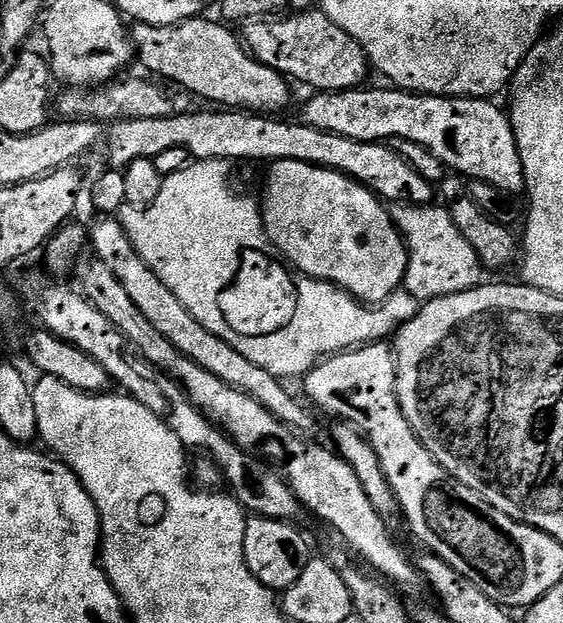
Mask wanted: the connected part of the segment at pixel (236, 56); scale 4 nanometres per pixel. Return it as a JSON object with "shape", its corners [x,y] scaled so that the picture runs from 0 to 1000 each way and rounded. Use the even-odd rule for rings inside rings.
{"shape":[[[355,26],[321,40],[238,39],[233,64],[242,96],[250,96],[254,109],[281,117],[272,119],[281,125],[295,124],[286,127],[309,130],[300,133],[345,157],[380,162],[385,172],[465,185],[492,185],[497,175],[510,173],[515,132],[432,75],[423,55],[419,59],[405,39],[384,40],[364,32],[362,26]]]}

